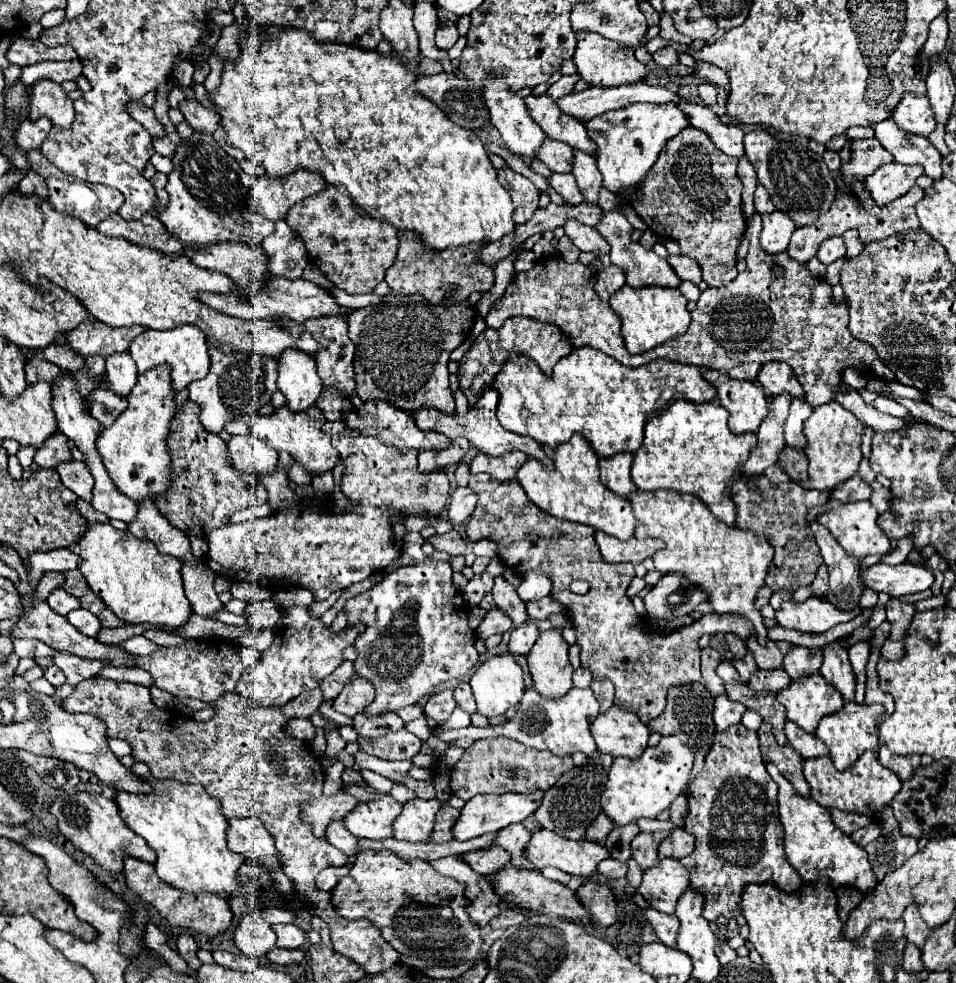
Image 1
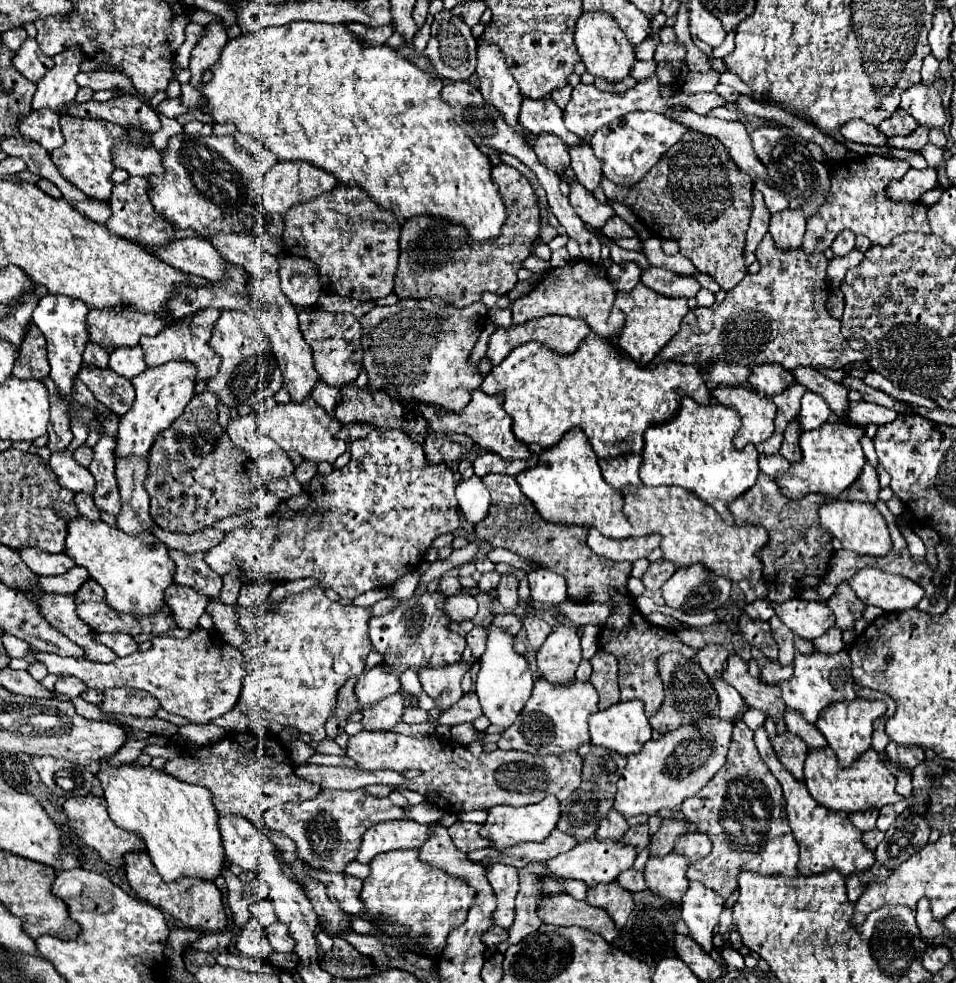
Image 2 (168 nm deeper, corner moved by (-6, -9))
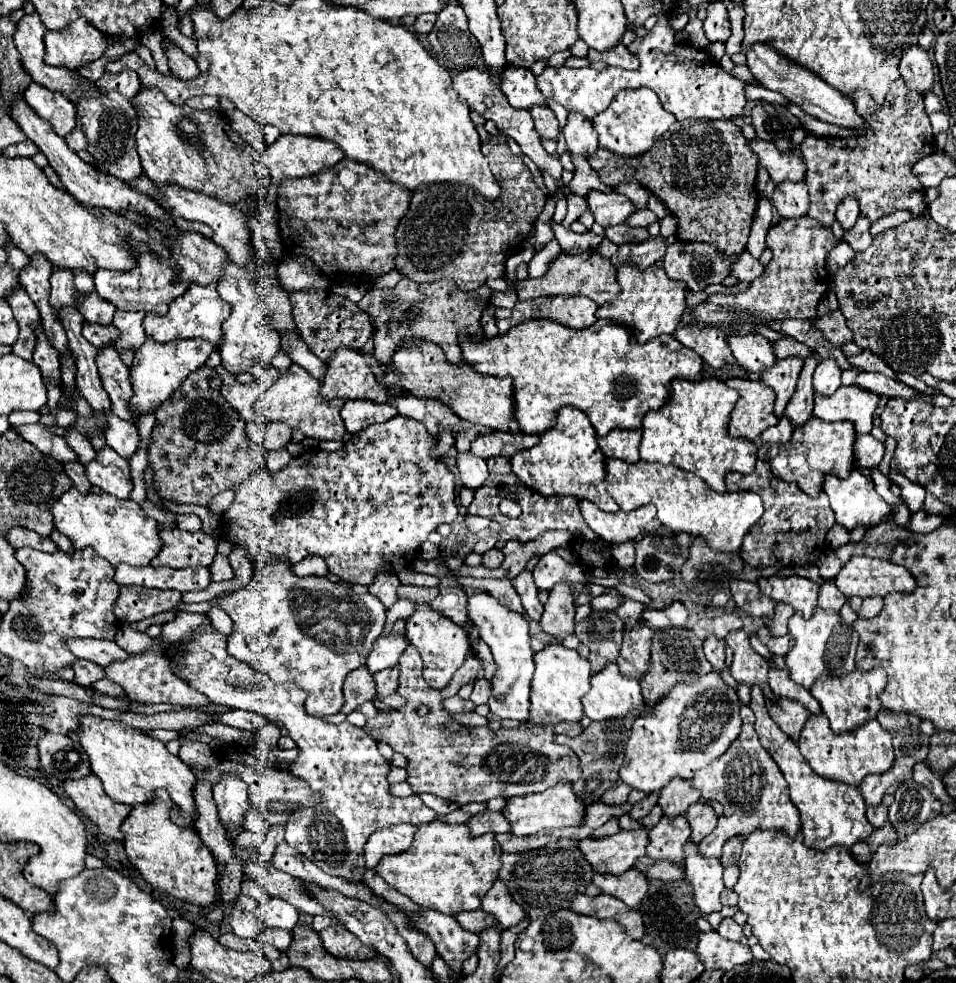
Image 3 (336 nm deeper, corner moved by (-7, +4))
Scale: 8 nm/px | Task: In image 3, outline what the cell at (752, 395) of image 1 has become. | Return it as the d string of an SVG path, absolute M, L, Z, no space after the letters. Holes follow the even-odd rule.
M730 378L726 384L740 392L740 398L730 414L728 434L732 438L746 438L756 442L766 428L778 424L778 418L772 416L776 394L764 382Z

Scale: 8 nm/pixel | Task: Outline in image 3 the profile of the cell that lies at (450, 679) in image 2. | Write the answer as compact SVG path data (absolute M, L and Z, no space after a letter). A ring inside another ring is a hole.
M416 604L414 612L406 618L406 636L410 644L414 644L422 654L424 680L428 682L428 686L434 686L436 690L446 688L454 672L464 664L464 658L468 656L466 632L444 614L430 608L430 604Z

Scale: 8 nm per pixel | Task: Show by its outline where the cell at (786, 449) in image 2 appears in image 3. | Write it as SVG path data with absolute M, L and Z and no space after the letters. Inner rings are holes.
M812 350L812 354L806 358L798 386L794 396L790 398L788 406L786 406L786 416L792 420L794 426L802 426L810 416L812 416L812 408L814 408L814 390L812 390L812 374L816 370L820 362L820 356L816 350Z

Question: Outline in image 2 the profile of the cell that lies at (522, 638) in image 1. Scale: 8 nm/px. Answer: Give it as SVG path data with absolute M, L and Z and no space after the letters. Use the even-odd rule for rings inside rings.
M527 615L523 621L523 629L527 631L527 639L535 651L539 651L539 647L545 643L547 635L551 633L551 625L539 615Z

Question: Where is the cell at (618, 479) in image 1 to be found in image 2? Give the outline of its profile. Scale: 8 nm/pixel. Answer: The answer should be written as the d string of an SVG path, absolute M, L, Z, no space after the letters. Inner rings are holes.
M631 453L631 455L619 455L613 459L599 459L603 479L617 491L625 487L639 487L643 485L639 479L639 465L641 465L641 455Z

